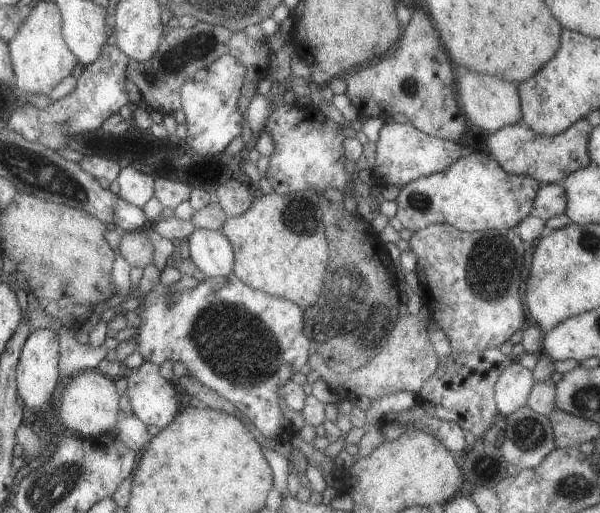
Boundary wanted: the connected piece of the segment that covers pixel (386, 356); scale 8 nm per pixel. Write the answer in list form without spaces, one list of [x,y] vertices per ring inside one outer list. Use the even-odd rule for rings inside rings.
[[[408,314],[395,321],[386,345],[382,346],[382,349],[367,360],[361,368],[347,374],[336,375],[328,369],[322,356],[316,352],[310,352],[306,367],[316,371],[332,393],[344,394],[351,398],[364,395],[370,401],[374,401],[396,392],[410,392],[416,395],[426,378],[430,377],[437,368],[437,358],[426,334],[426,321],[420,314]]]

